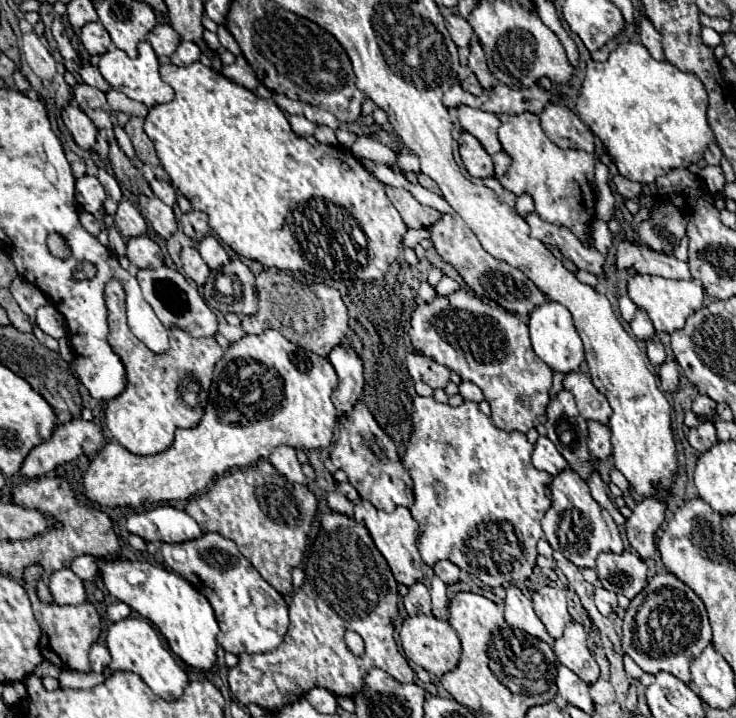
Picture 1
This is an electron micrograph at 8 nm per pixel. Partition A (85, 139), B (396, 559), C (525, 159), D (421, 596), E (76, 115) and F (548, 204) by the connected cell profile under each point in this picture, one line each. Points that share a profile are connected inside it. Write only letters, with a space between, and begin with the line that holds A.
A E
B
C F
D

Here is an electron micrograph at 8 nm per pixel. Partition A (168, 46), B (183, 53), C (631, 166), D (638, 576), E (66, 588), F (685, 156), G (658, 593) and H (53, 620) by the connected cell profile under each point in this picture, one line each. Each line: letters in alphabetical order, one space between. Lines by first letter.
A
B
C F
D
E
G
H

